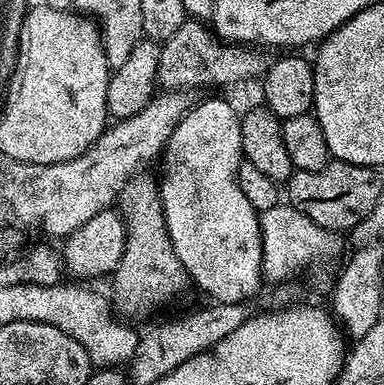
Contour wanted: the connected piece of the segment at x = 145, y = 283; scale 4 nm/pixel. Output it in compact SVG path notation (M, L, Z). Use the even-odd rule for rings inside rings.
M147 174L131 178L122 187L116 201L117 211L126 223L124 254L112 273L114 296L112 307L119 317L146 316L165 304L170 304L185 288L188 277L176 250L172 250L172 240L168 238L168 226L164 222L162 200L158 197L159 181Z

